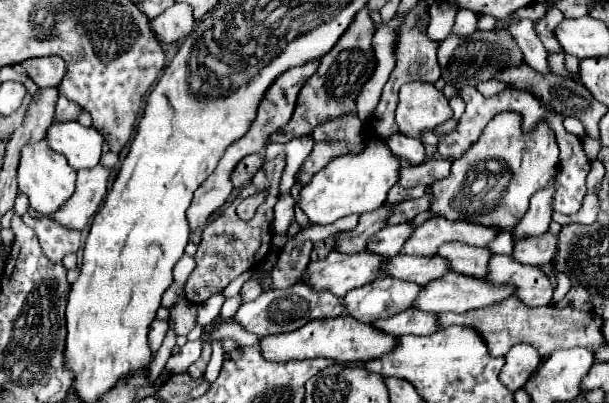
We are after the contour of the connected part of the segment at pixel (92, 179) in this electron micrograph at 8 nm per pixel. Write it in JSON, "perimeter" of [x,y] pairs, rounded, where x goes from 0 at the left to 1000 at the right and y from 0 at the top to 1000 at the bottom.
{"perimeter":[[[166,409],[143,424],[130,424],[126,469],[117,484],[117,494],[110,494],[110,504],[103,504],[103,514],[87,533],[67,533],[67,538],[87,543],[100,563],[133,573],[163,519],[176,479],[176,444],[179,444],[179,419]]]}

